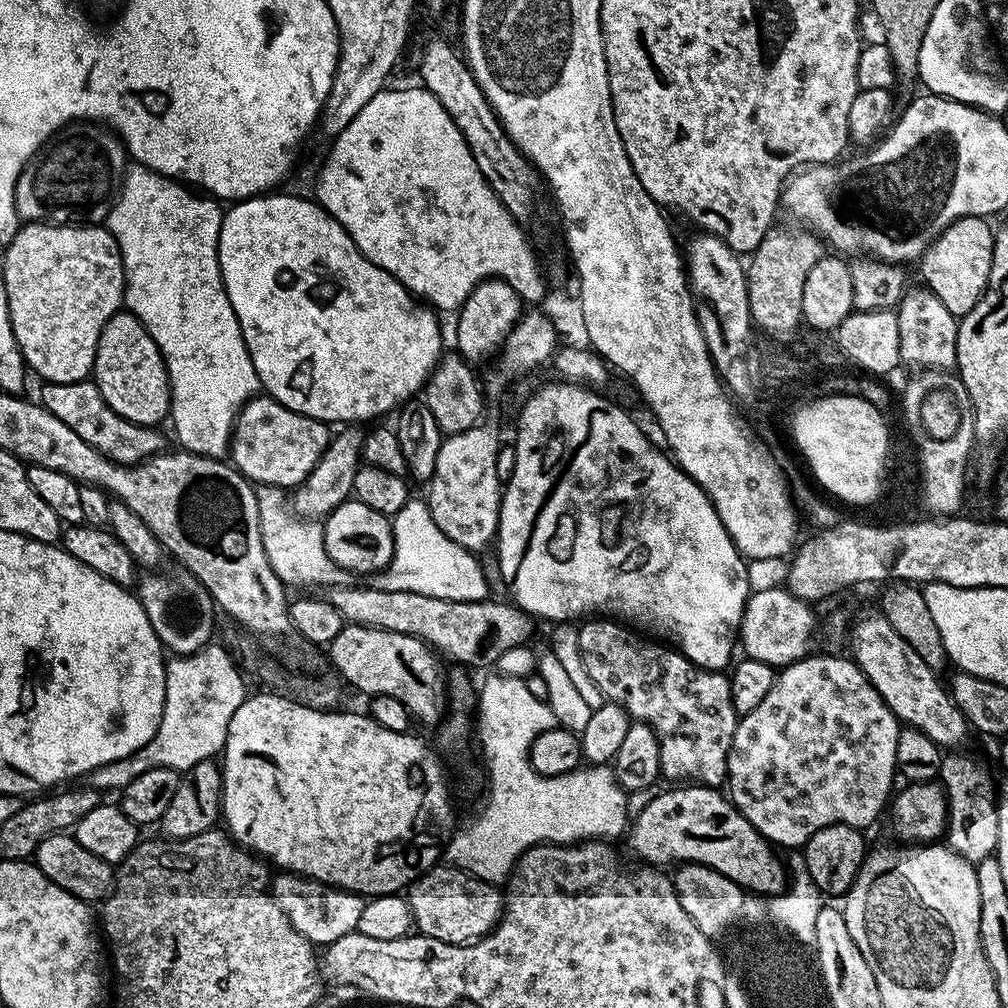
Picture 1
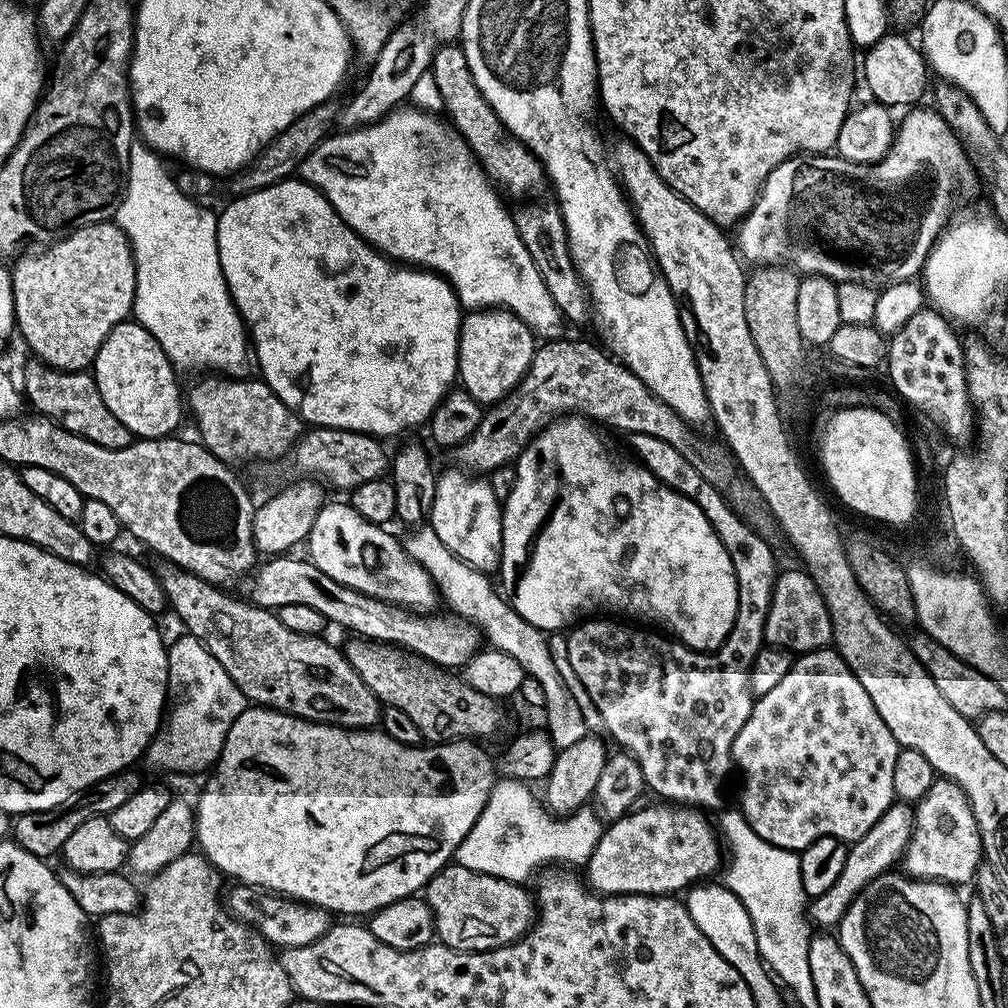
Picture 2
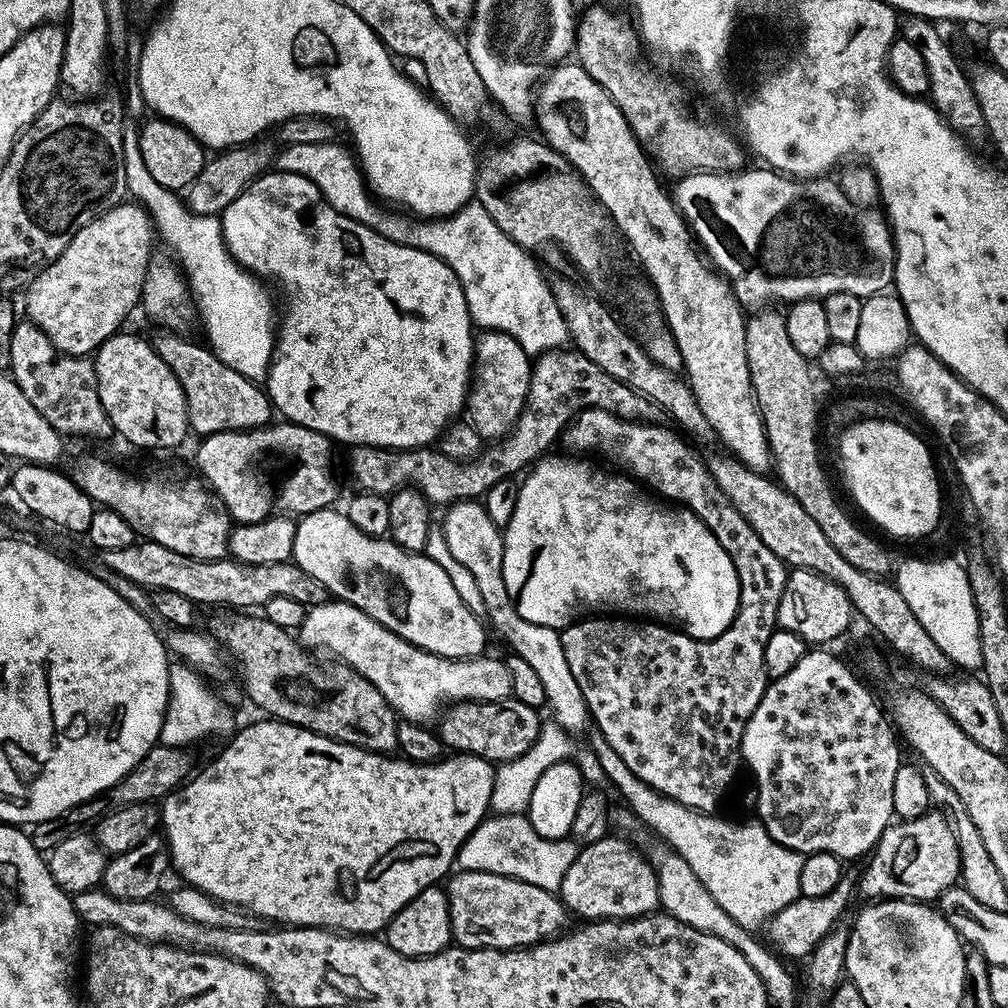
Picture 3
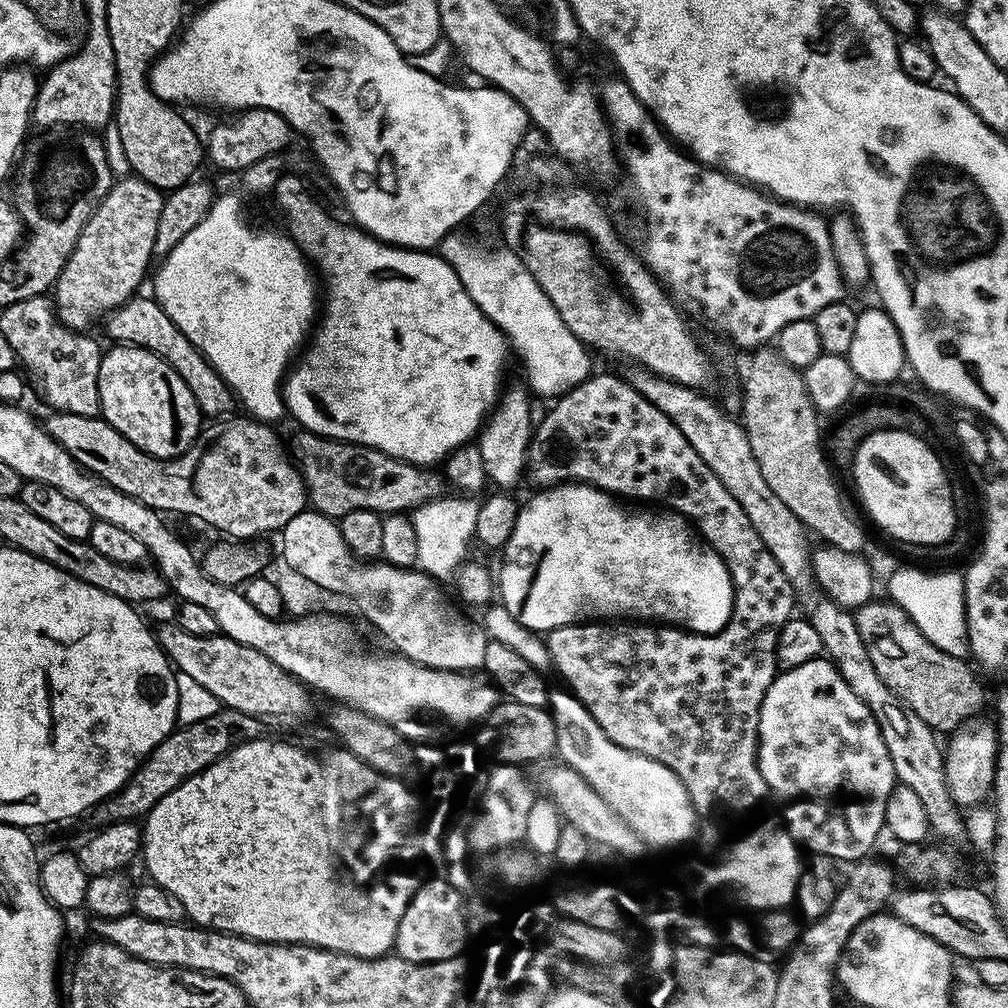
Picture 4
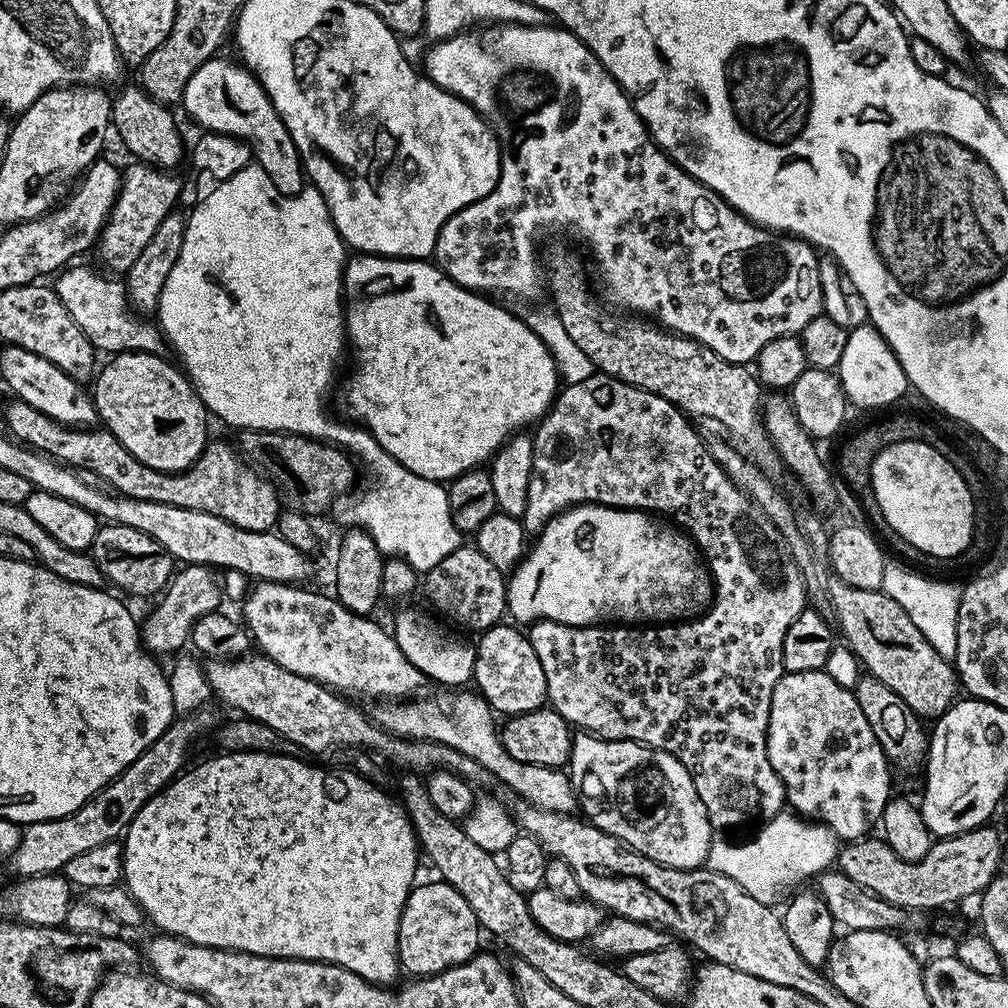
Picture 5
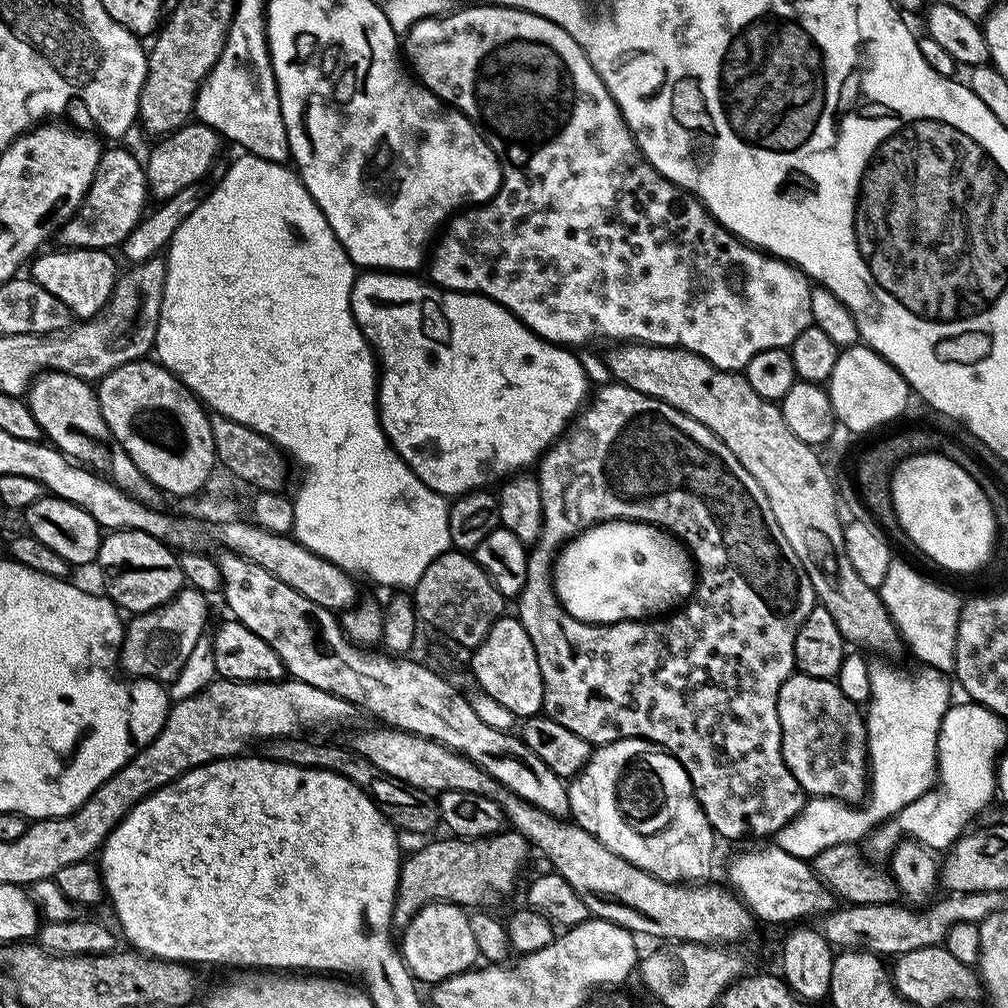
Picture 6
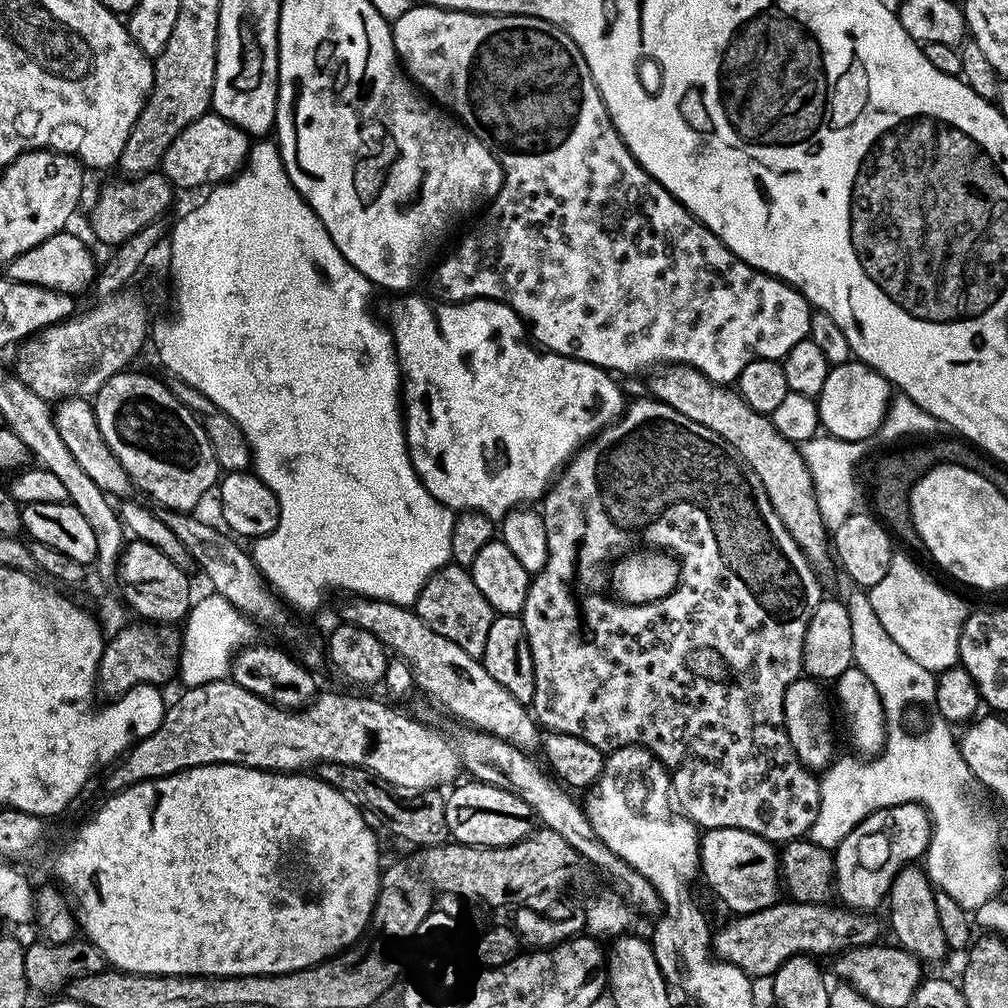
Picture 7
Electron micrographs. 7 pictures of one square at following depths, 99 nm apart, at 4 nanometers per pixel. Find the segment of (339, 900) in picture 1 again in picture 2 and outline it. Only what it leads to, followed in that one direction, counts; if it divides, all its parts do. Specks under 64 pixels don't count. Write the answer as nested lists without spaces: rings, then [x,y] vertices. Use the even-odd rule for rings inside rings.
[[[236,884],[233,892],[226,896],[226,907],[244,924],[250,925],[269,944],[283,950],[294,946],[306,946],[332,929],[333,913],[313,904],[291,900],[289,896],[277,896],[267,888],[253,888],[247,884]]]

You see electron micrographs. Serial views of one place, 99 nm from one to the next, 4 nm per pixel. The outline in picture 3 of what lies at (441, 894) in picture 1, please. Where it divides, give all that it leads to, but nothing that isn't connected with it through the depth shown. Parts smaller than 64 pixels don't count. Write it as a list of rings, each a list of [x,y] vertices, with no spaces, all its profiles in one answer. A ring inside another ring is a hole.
[[[456,870],[447,877],[446,891],[450,906],[452,938],[461,948],[498,948],[501,950],[530,948],[533,944],[539,944],[563,933],[569,927],[570,913],[559,895],[550,890],[542,890],[542,886],[530,886],[530,882],[522,882],[509,876],[490,874],[482,870],[469,872]]]

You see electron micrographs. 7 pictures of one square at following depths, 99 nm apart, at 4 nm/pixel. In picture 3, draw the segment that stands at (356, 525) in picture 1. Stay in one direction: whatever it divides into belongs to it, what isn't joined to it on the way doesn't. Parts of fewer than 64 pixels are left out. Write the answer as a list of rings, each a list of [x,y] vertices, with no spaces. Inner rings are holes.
[[[330,507],[317,512],[305,512],[296,520],[291,563],[306,570],[306,574],[314,577],[335,599],[358,606],[358,610],[370,614],[374,622],[386,626],[386,630],[430,654],[455,660],[469,660],[471,656],[485,655],[485,621],[468,609],[462,598],[458,598],[458,590],[454,590],[450,574],[446,574],[438,562],[426,554],[408,552],[392,539],[362,534],[362,530],[358,530],[358,526],[354,526],[354,522],[350,522],[343,511],[336,511],[335,507]]]

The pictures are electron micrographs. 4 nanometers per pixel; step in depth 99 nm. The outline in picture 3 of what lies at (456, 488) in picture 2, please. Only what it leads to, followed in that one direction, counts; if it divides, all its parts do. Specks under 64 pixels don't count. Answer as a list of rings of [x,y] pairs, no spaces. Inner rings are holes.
[[[458,500],[455,504],[447,505],[445,512],[448,513],[445,514],[442,525],[444,541],[454,562],[462,562],[462,566],[470,570],[470,575],[478,586],[478,594],[482,594],[483,615],[491,631],[493,628],[512,647],[511,651],[522,657],[538,673],[538,678],[542,678],[547,707],[552,707],[559,727],[569,734],[580,731],[583,733],[590,724],[588,707],[582,698],[582,690],[578,690],[578,682],[574,682],[574,674],[570,674],[566,654],[562,654],[560,632],[555,628],[526,622],[526,618],[518,614],[515,604],[512,603],[510,590],[506,590],[506,578],[502,574],[504,537],[501,529],[494,522],[490,522],[490,514],[486,514],[480,500]]]

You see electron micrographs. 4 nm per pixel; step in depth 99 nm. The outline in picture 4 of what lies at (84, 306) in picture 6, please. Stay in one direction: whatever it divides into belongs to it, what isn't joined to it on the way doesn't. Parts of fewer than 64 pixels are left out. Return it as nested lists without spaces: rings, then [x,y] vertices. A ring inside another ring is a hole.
[[[137,294],[120,308],[115,308],[107,317],[108,336],[116,344],[133,344],[139,348],[150,350],[158,358],[162,358],[190,386],[190,394],[194,394],[194,402],[198,402],[201,413],[208,418],[220,418],[231,413],[234,408],[234,397],[228,389],[228,383],[218,375],[214,366],[196,347],[174,326],[174,322],[162,310],[162,306],[151,295]]]

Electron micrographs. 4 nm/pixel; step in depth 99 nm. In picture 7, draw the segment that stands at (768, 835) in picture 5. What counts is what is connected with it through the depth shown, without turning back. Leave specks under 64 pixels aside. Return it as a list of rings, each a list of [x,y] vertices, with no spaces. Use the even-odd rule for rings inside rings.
[[[855,586],[849,587],[848,596],[846,595],[846,603],[848,613],[850,614],[850,631],[854,634],[854,654],[852,659],[854,666],[858,670],[862,670],[862,674],[866,674],[866,678],[870,678],[870,682],[874,682],[874,690],[878,690],[878,698],[884,707],[884,718],[886,721],[886,735],[884,738],[883,752],[871,758],[859,758],[860,760],[840,760],[833,759],[832,763],[823,771],[819,777],[820,781],[820,805],[818,806],[818,818],[814,818],[814,826],[808,831],[807,839],[812,840],[818,846],[834,850],[842,842],[842,838],[846,838],[846,834],[850,834],[850,830],[854,830],[854,826],[858,826],[858,822],[862,822],[872,812],[876,812],[879,808],[893,808],[899,804],[920,804],[928,811],[928,817],[932,819],[932,842],[928,845],[927,852],[922,857],[922,867],[928,873],[929,880],[939,891],[945,892],[950,898],[954,898],[954,902],[958,902],[958,906],[962,906],[970,914],[976,913],[982,906],[986,906],[986,902],[997,899],[1001,895],[1000,887],[1004,884],[1004,872],[1000,869],[996,862],[996,839],[999,838],[1000,832],[996,829],[996,822],[991,814],[984,812],[984,808],[980,804],[976,804],[974,797],[968,793],[968,787],[973,787],[974,777],[971,770],[966,766],[966,762],[960,753],[957,733],[952,733],[953,725],[945,719],[936,718],[927,725],[925,730],[920,732],[911,732],[907,730],[902,723],[904,712],[913,706],[928,706],[933,703],[935,698],[937,673],[926,670],[926,666],[918,666],[918,662],[914,662],[914,658],[910,658],[910,654],[906,654],[906,650],[902,650],[902,646],[898,646],[898,642],[894,642],[894,638],[890,638],[890,634],[886,634],[886,629],[882,627],[882,622],[878,622],[878,614],[874,614],[874,606],[870,606],[868,601],[868,593],[863,588]]]

